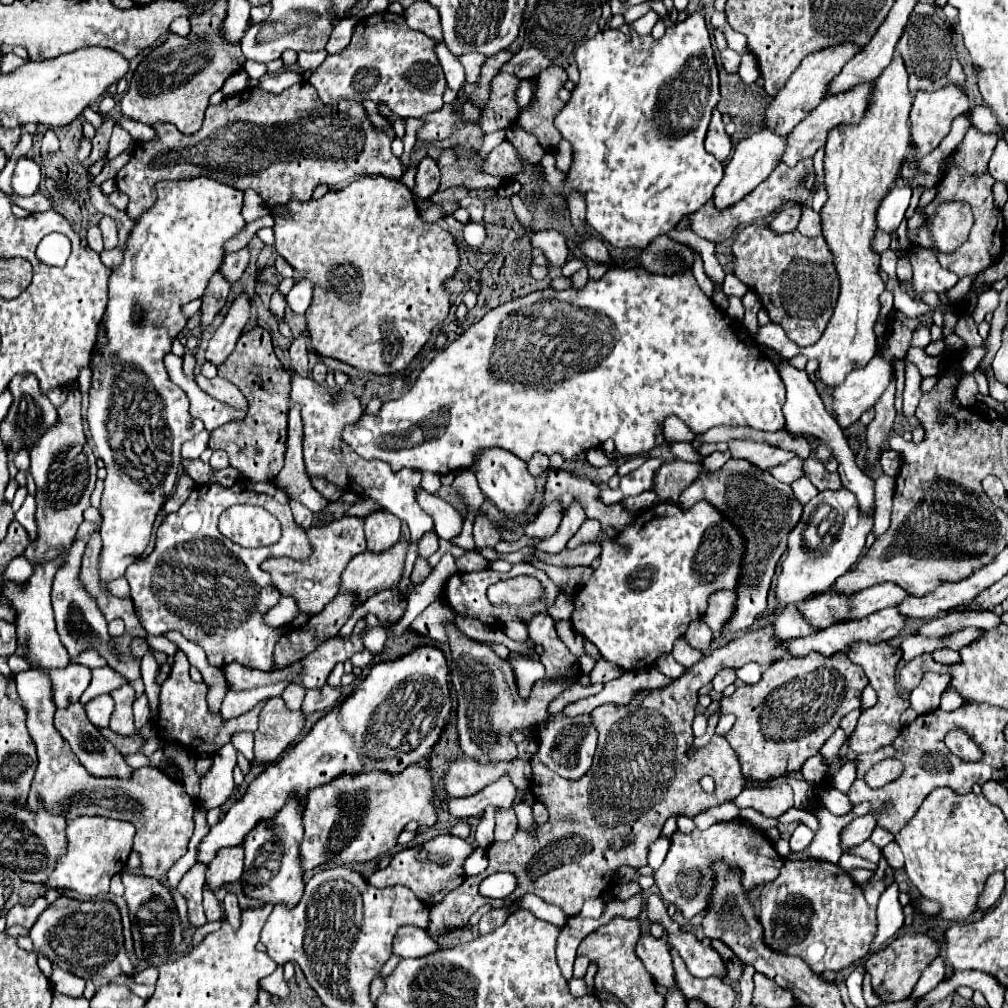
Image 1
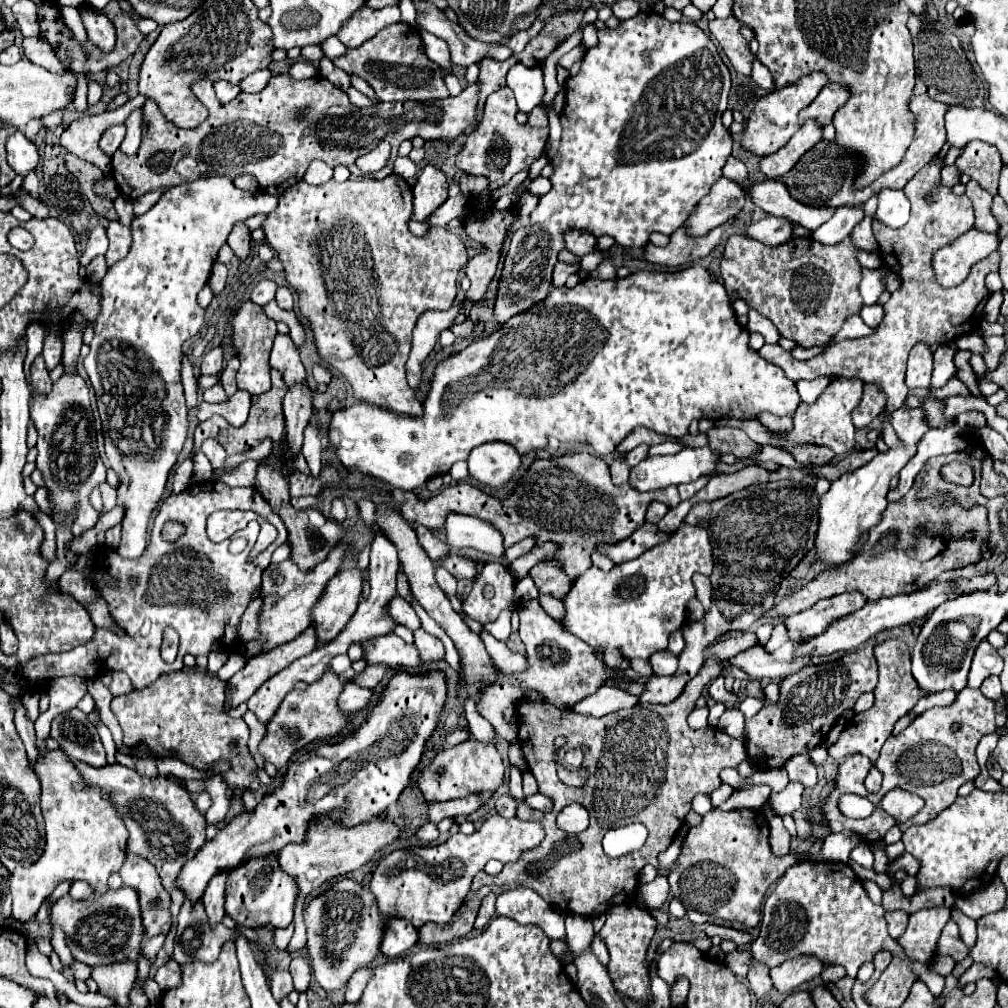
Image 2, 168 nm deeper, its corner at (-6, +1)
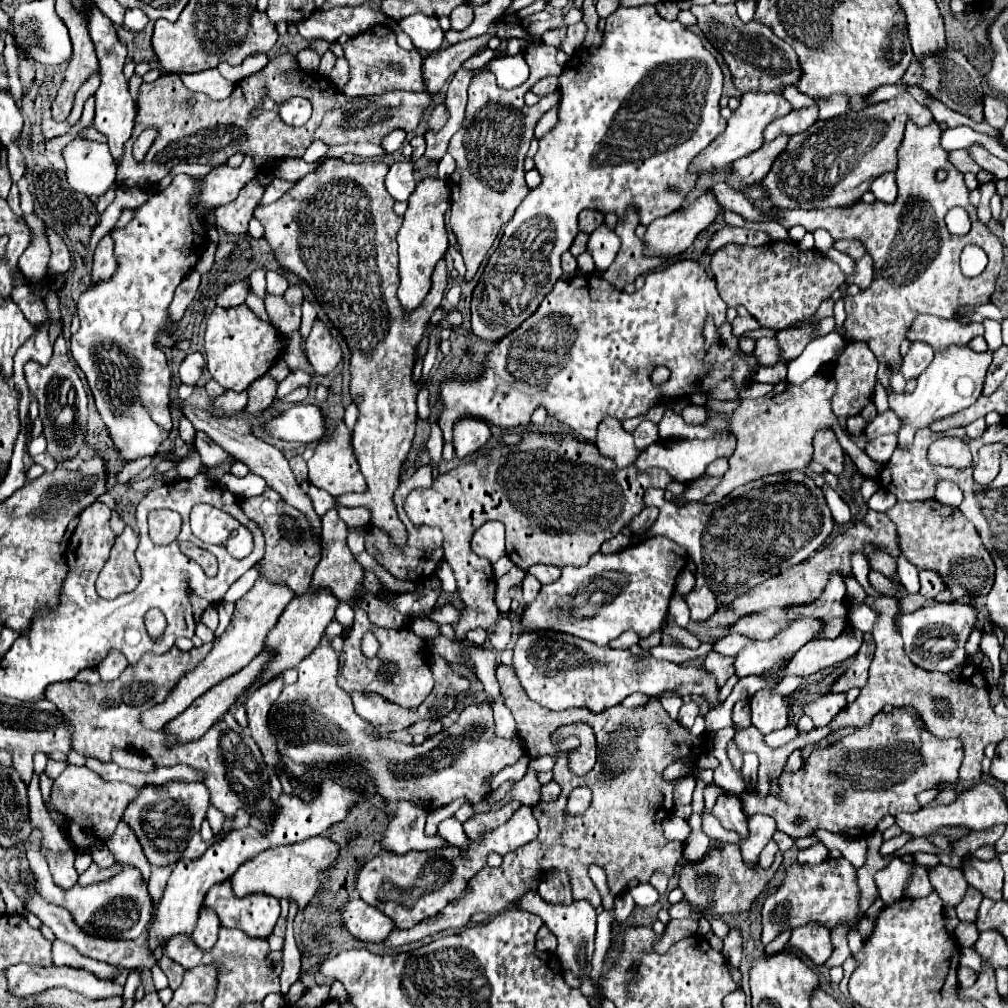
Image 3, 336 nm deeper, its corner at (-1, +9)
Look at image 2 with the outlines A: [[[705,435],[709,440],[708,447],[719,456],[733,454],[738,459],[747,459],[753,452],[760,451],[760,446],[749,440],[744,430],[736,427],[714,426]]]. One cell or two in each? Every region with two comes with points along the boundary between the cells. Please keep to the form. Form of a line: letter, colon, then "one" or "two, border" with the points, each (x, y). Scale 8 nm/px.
A: one

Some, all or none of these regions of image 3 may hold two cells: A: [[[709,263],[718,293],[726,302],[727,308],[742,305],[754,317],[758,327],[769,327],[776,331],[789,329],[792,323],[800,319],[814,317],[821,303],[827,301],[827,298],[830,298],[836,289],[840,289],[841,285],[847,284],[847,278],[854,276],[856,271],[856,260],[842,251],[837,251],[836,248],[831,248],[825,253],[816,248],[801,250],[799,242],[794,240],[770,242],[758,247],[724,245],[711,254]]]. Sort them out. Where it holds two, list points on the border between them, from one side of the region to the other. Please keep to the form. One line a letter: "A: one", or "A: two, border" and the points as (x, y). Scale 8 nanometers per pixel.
A: two, border (824, 253), (837, 264), (847, 277)

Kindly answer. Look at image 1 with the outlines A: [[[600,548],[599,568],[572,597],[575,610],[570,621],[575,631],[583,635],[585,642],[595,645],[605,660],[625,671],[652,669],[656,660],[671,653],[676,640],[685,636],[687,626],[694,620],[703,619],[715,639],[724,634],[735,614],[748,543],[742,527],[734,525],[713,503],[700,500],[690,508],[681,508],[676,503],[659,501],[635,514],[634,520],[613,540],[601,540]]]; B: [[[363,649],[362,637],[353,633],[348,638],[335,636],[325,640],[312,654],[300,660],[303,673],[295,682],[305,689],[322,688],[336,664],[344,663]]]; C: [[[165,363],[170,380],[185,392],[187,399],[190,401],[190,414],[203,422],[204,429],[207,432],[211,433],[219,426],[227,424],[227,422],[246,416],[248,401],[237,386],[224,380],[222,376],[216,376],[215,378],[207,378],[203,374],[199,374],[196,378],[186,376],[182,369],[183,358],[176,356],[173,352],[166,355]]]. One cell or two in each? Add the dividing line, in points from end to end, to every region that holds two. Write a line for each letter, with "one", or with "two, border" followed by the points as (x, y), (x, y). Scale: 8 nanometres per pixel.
A: two, border (736, 590), (719, 589), (715, 592), (708, 599), (703, 618)
B: one
C: two, border (194, 378), (194, 381), (206, 393), (209, 393), (230, 407), (245, 409)

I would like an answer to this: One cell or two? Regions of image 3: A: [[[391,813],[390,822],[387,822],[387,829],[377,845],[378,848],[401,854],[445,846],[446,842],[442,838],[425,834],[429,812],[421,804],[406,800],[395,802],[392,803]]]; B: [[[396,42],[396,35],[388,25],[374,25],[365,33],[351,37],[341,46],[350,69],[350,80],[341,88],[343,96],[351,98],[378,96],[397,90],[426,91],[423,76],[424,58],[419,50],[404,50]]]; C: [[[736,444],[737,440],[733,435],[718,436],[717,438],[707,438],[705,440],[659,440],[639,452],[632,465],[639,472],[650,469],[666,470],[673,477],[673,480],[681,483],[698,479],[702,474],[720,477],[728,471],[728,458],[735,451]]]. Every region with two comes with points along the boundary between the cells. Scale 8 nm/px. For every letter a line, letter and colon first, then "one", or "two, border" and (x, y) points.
A: one
B: one
C: two, border (727, 458), (719, 456), (705, 469), (705, 473)

